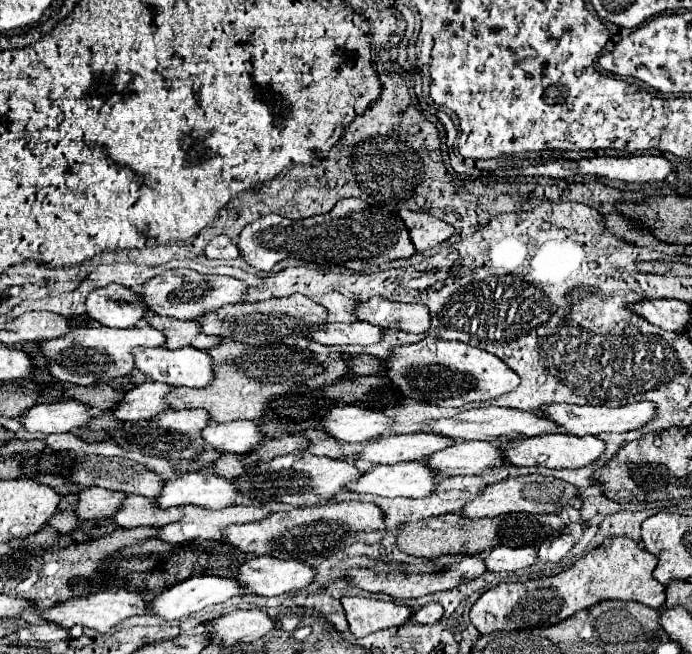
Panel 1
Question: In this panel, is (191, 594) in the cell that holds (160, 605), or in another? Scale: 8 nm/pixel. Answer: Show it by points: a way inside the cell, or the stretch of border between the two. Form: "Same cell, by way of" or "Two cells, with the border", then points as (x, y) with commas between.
Same cell, by way of (176, 598)

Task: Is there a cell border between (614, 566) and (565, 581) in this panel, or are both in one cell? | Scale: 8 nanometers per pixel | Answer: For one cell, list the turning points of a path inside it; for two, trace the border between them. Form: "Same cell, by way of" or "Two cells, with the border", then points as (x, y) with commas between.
Same cell, by way of (583, 580)

